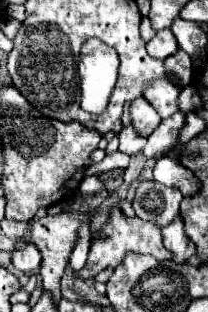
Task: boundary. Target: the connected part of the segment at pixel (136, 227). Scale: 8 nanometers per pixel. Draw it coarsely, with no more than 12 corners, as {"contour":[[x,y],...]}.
{"contour":[[120,208],[92,238],[82,280],[116,268],[128,252],[172,258],[160,228]]}

